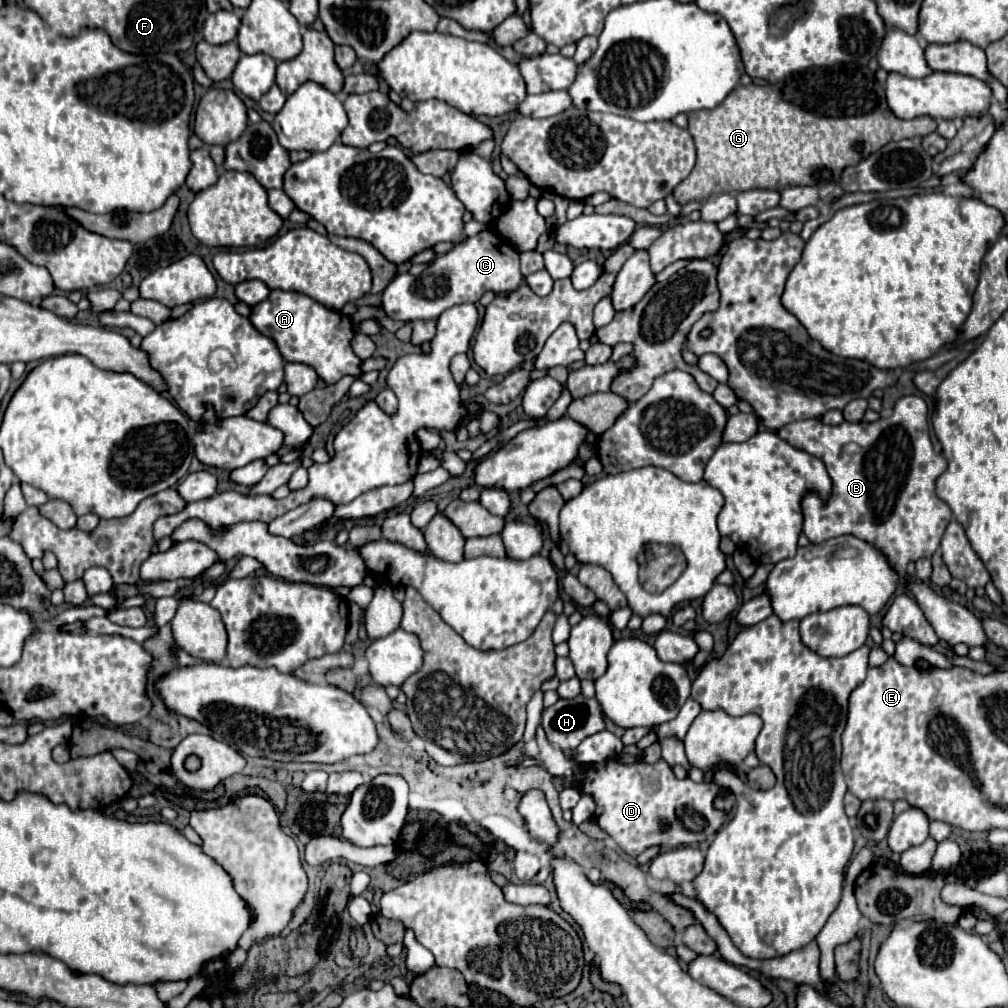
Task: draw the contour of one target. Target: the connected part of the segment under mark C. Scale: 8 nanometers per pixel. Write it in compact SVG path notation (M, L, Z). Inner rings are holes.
M485 228L471 238L459 240L447 254L437 256L417 278L411 274L397 274L383 290L381 306L393 320L437 320L447 308L463 302L477 302L489 290L495 292L495 296L509 296L523 280L519 252L495 230Z

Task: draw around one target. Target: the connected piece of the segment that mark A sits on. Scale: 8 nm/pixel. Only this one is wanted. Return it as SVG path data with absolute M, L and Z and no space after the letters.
M271 290L263 302L251 308L249 320L263 336L275 340L285 362L301 362L315 368L319 378L327 384L335 384L345 374L363 374L359 370L361 360L351 348L351 340L355 336L353 320L339 310L325 308L307 294Z

